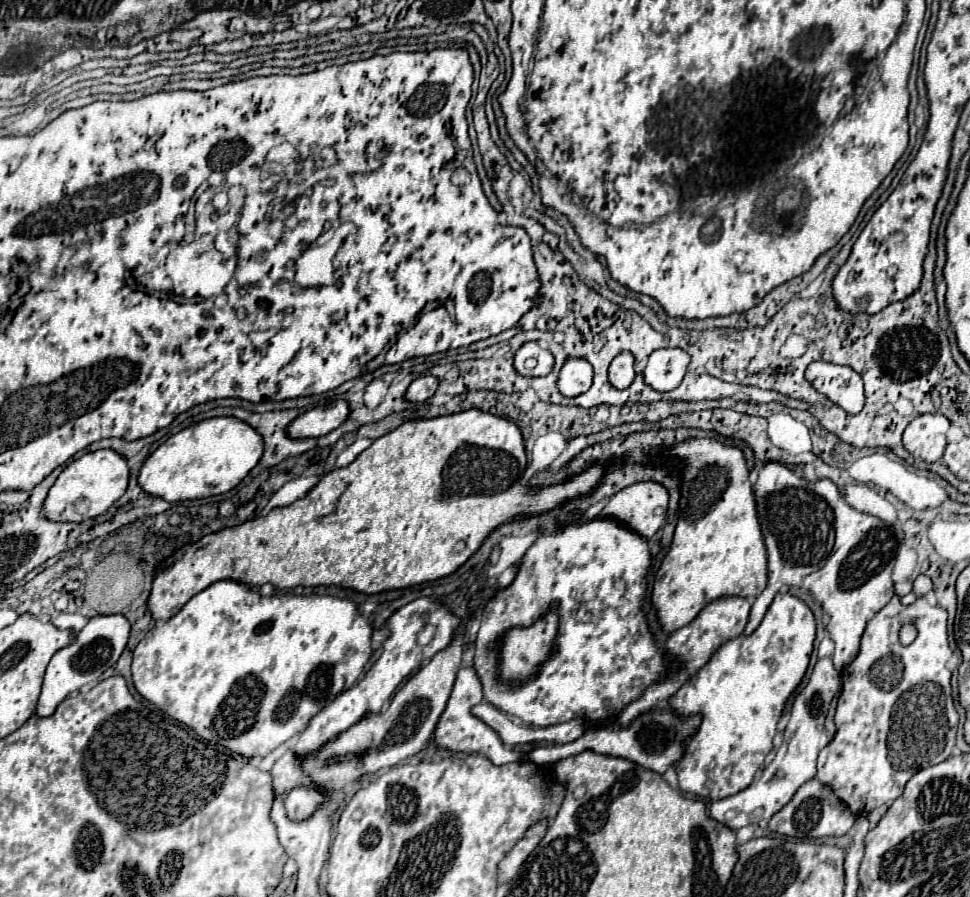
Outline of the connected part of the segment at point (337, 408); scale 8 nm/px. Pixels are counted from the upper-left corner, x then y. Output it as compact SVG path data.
M338 398L298 416L288 426L288 434L292 438L320 438L336 430L348 416L350 416L350 406L346 406L346 400Z

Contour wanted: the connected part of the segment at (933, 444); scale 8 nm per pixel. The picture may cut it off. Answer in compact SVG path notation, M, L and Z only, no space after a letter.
M922 414L904 430L904 448L924 462L938 462L946 448L950 422L942 414Z

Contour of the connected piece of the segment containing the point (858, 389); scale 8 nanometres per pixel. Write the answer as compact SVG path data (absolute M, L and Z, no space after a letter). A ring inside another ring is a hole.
M812 362L806 368L806 378L808 378L808 382L814 384L814 388L820 394L828 396L834 404L838 404L848 414L858 414L862 410L862 406L864 406L864 386L862 386L862 378L850 366L838 366L838 364L828 364L828 362Z

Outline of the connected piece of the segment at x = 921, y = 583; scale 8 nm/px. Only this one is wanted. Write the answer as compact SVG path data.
M920 574L920 576L914 580L914 588L912 588L912 592L914 592L918 598L922 598L922 596L926 596L928 592L932 592L932 588L934 588L932 580L930 580L926 574Z

